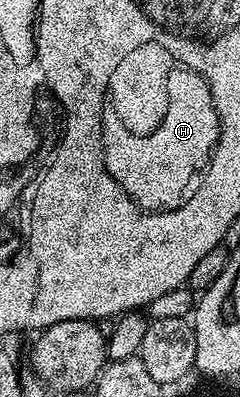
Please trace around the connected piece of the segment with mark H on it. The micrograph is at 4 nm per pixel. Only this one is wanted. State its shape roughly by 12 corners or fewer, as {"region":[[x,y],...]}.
{"region":[[169,54],[164,111],[120,122],[104,168],[149,213],[184,202],[220,136],[208,83]]}

